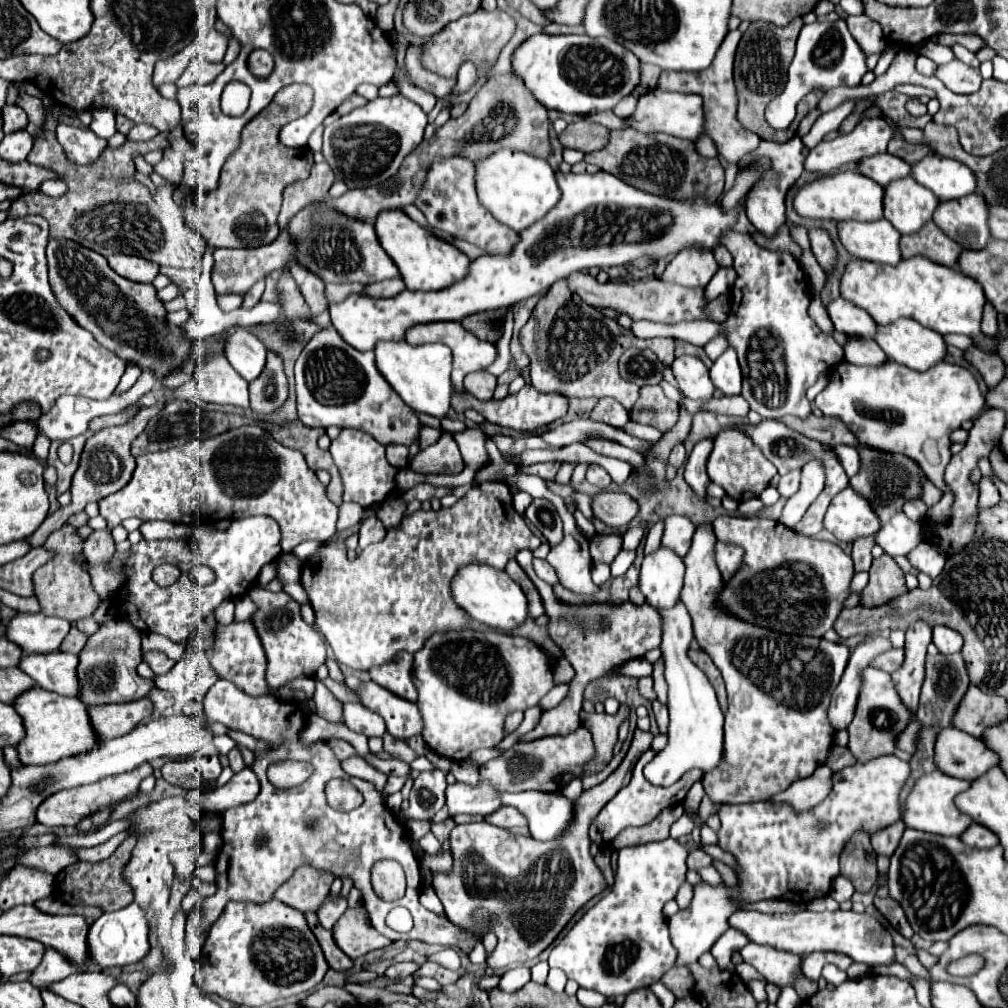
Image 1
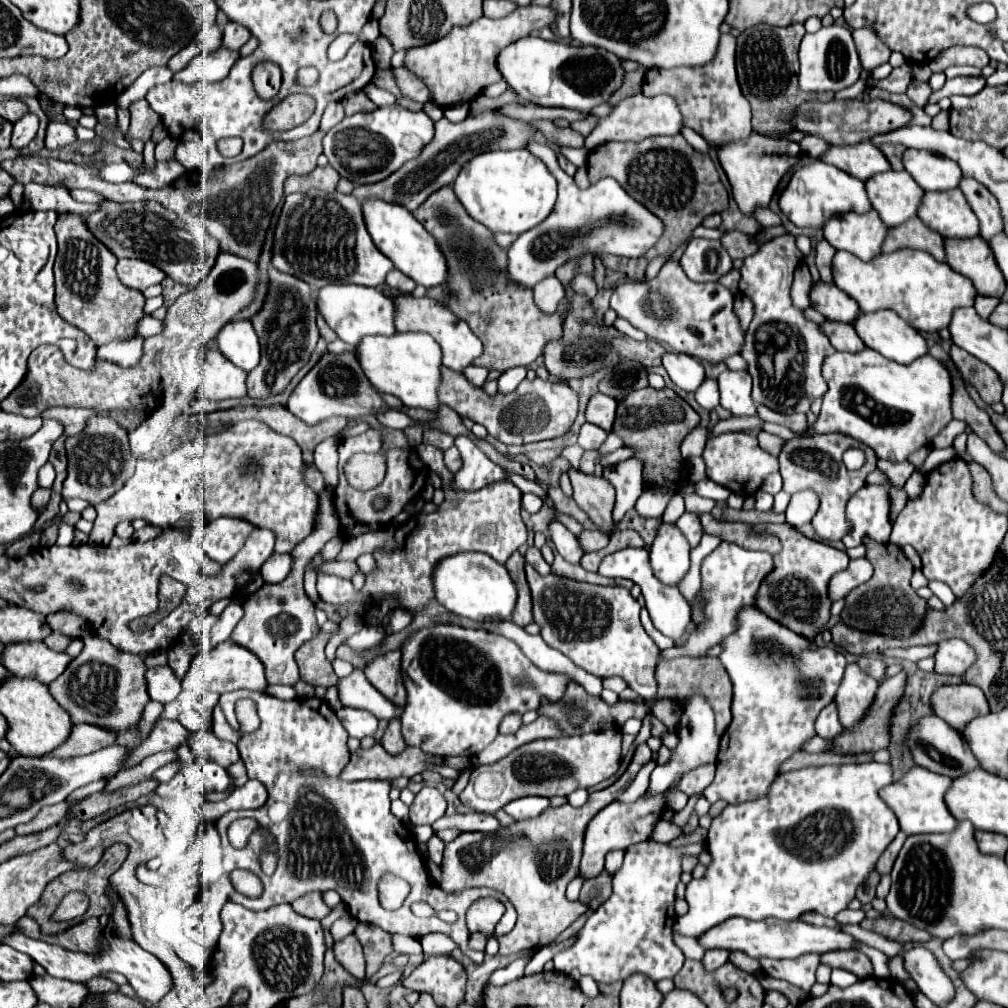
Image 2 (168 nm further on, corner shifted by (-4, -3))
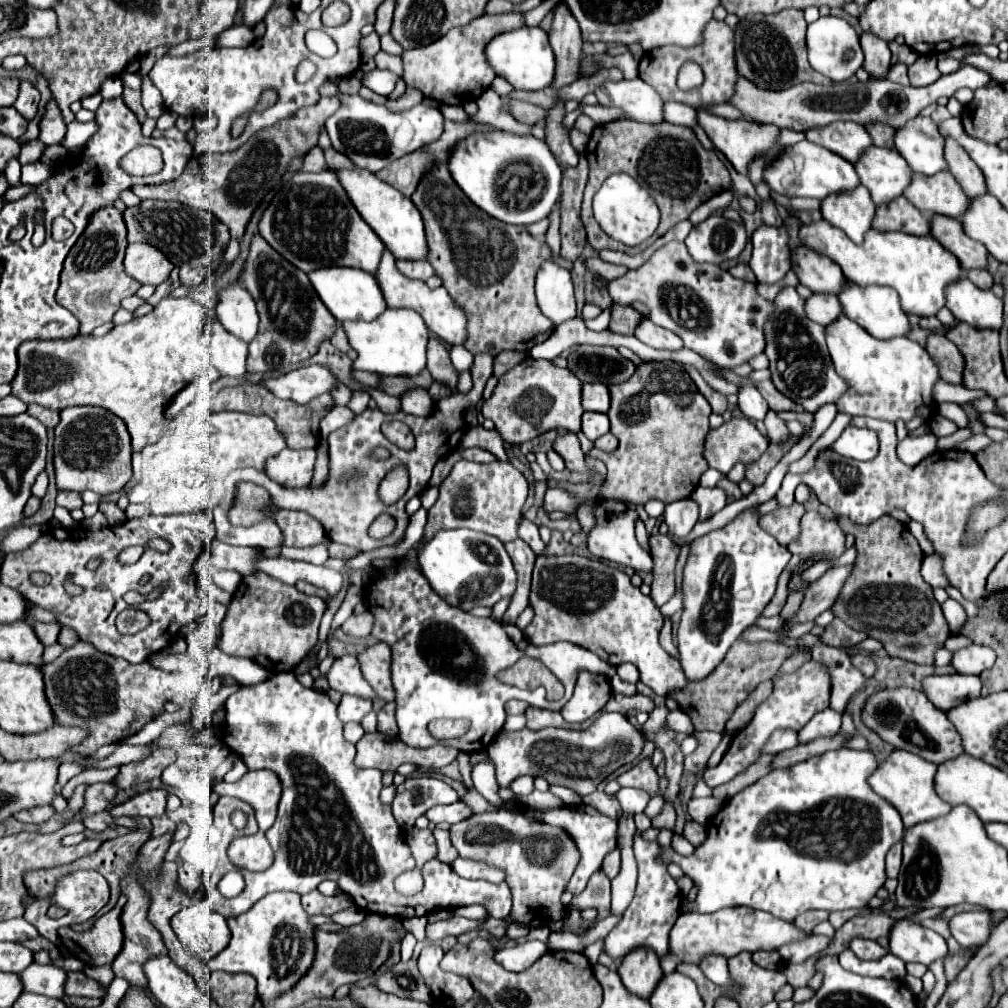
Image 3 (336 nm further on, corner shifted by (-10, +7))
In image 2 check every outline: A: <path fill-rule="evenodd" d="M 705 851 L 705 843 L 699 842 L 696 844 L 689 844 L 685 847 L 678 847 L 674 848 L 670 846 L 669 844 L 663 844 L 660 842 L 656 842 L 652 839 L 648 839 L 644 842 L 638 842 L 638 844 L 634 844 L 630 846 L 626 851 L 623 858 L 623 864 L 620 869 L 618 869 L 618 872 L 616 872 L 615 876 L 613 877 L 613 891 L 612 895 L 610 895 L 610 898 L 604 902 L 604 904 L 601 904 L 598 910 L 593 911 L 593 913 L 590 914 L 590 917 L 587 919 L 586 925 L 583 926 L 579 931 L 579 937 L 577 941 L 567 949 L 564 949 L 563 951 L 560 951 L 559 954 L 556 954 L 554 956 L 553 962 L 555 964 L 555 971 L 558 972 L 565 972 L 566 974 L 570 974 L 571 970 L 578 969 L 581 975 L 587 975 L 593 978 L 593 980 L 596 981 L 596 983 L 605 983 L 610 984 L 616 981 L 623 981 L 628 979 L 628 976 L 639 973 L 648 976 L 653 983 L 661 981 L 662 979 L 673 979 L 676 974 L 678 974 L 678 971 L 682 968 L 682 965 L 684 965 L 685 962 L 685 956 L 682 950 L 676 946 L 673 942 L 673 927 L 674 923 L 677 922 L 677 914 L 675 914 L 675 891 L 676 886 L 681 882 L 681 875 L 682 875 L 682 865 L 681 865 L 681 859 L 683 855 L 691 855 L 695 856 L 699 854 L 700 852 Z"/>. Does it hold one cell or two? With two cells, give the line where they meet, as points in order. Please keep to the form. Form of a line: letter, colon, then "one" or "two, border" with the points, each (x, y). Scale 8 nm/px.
A: one

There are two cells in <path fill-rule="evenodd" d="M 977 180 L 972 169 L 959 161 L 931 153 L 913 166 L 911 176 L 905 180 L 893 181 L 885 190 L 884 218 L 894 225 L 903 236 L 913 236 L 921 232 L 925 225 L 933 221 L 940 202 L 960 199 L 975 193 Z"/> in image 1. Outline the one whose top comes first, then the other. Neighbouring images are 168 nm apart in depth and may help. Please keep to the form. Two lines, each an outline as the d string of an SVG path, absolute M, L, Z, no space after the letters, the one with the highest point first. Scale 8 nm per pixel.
M931 153L913 166L911 177L930 189L941 202L975 193L977 180L972 169L959 161Z
M913 177L893 181L885 190L884 218L894 225L903 236L913 236L921 232L925 225L933 221L940 199Z

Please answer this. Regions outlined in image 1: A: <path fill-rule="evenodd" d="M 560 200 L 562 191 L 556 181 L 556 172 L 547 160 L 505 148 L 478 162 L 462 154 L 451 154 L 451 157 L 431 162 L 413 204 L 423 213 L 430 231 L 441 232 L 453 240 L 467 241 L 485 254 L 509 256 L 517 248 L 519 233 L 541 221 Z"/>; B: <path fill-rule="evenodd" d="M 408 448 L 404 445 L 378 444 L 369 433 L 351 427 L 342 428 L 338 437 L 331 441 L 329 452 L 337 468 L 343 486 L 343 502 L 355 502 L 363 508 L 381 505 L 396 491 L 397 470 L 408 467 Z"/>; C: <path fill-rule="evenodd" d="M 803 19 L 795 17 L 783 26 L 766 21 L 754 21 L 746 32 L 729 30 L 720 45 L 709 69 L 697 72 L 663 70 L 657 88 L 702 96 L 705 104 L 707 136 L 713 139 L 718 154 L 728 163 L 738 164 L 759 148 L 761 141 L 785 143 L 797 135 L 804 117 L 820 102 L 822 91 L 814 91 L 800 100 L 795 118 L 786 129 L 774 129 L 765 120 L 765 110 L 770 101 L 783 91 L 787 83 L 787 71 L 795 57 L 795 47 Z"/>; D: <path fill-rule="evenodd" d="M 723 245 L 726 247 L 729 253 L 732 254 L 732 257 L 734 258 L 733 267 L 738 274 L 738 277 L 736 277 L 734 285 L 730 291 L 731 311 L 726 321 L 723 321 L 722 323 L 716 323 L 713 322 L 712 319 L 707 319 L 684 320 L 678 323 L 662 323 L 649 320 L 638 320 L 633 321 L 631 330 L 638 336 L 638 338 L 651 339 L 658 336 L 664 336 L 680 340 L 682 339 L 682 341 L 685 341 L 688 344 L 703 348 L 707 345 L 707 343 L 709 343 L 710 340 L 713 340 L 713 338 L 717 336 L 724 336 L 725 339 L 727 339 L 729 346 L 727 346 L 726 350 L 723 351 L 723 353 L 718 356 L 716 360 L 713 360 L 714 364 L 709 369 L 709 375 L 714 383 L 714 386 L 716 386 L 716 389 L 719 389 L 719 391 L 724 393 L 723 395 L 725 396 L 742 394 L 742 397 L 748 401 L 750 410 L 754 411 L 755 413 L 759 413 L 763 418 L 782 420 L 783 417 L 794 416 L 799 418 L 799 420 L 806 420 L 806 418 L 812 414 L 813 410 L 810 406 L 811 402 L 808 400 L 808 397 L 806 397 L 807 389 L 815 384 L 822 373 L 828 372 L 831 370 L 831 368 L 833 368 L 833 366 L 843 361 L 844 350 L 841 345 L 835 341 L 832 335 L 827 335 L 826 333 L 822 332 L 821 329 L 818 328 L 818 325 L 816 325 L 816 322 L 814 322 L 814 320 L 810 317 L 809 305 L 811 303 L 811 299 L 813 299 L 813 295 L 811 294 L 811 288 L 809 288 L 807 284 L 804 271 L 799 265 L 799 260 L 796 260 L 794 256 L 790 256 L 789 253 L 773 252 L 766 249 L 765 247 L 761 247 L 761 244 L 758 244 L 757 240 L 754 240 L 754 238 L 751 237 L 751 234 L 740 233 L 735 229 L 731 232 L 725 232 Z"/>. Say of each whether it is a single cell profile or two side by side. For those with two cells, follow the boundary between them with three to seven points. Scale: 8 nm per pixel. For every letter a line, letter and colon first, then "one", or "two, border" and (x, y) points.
A: two, border (476, 162), (474, 180), (477, 198), (497, 220), (507, 224), (518, 234)
B: two, border (385, 446), (385, 459), (397, 469)
C: two, border (743, 32), (732, 65), (737, 99), (735, 118), (744, 128), (763, 139)
D: two, border (729, 346), (731, 345), (735, 350), (740, 368), (742, 378), (741, 393)

